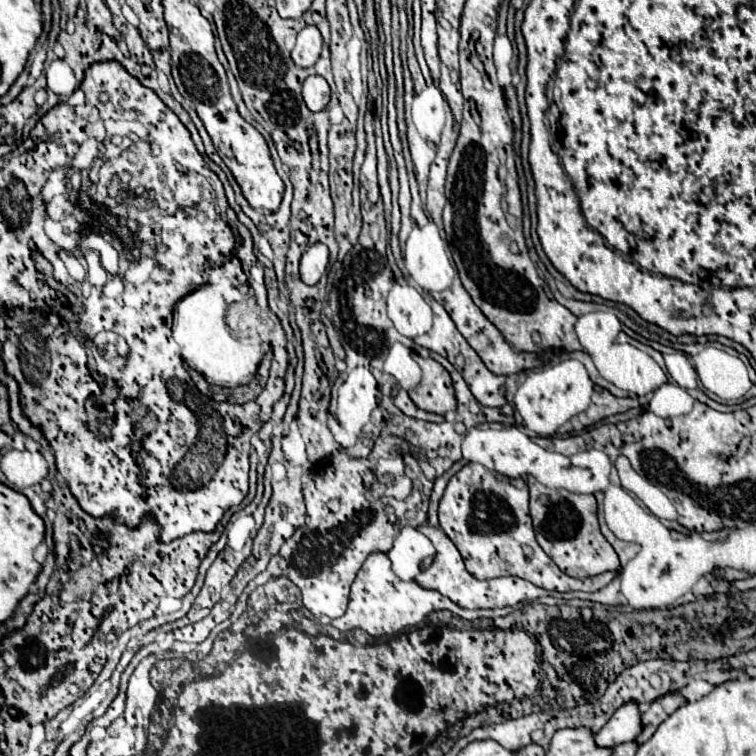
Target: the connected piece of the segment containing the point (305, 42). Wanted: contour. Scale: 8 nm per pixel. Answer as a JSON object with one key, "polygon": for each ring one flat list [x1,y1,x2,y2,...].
{"polygon":[[307,24,299,34,297,34,297,44,291,50,291,58,297,66,301,68,309,68,319,60,321,54,321,46,323,46,323,38,321,32,315,24]]}

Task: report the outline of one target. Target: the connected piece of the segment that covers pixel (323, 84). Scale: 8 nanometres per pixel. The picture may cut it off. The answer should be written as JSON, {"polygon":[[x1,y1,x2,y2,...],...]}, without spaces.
{"polygon":[[313,74,313,76,305,78,305,82,303,82,303,100,305,100,309,110,313,110,313,112,323,110,329,102,329,94,331,94,331,90,329,90,329,84,323,76]]}

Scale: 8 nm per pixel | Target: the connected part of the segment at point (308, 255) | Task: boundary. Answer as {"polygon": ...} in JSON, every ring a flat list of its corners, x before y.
{"polygon":[[317,242,317,244,311,244,303,256,301,256,301,280,309,286,317,284,319,278,323,276,325,268,327,268,327,262,329,262,329,250,325,244]]}

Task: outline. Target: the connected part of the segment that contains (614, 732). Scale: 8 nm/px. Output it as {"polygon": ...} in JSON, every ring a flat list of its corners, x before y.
{"polygon":[[625,702,611,720,595,734,599,746,613,748,623,742,631,742,641,734,641,710,637,702]]}

